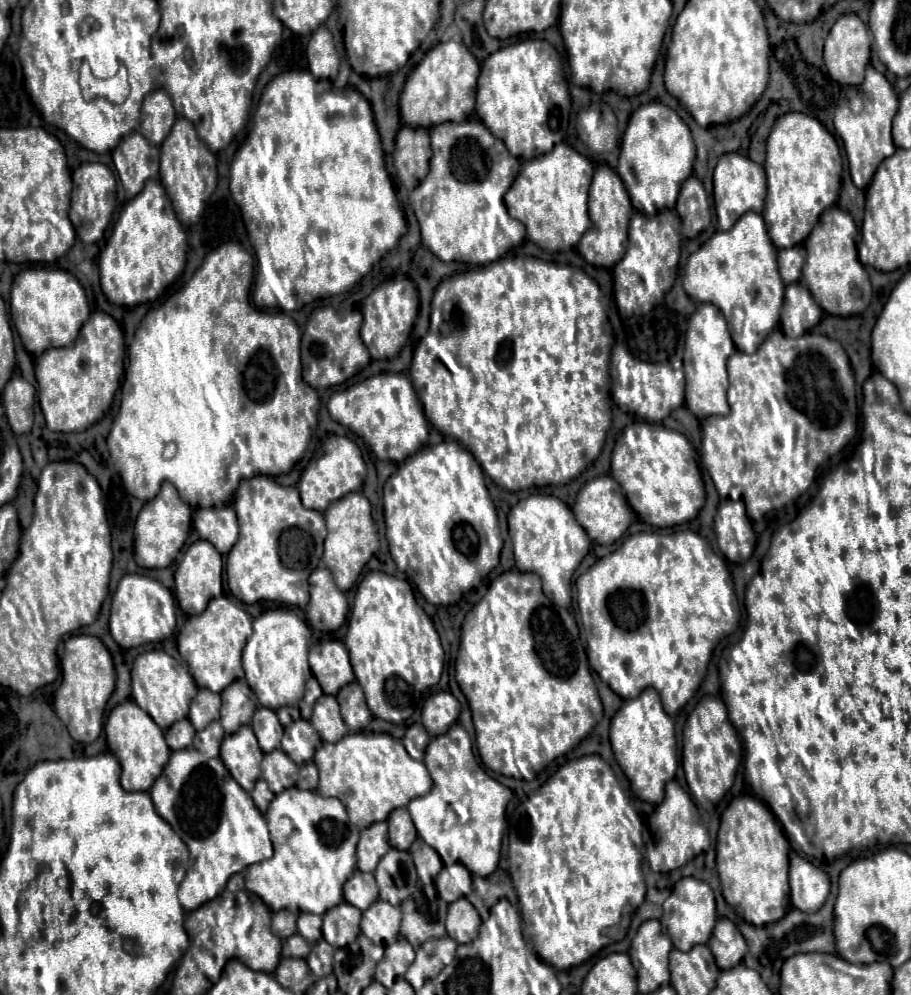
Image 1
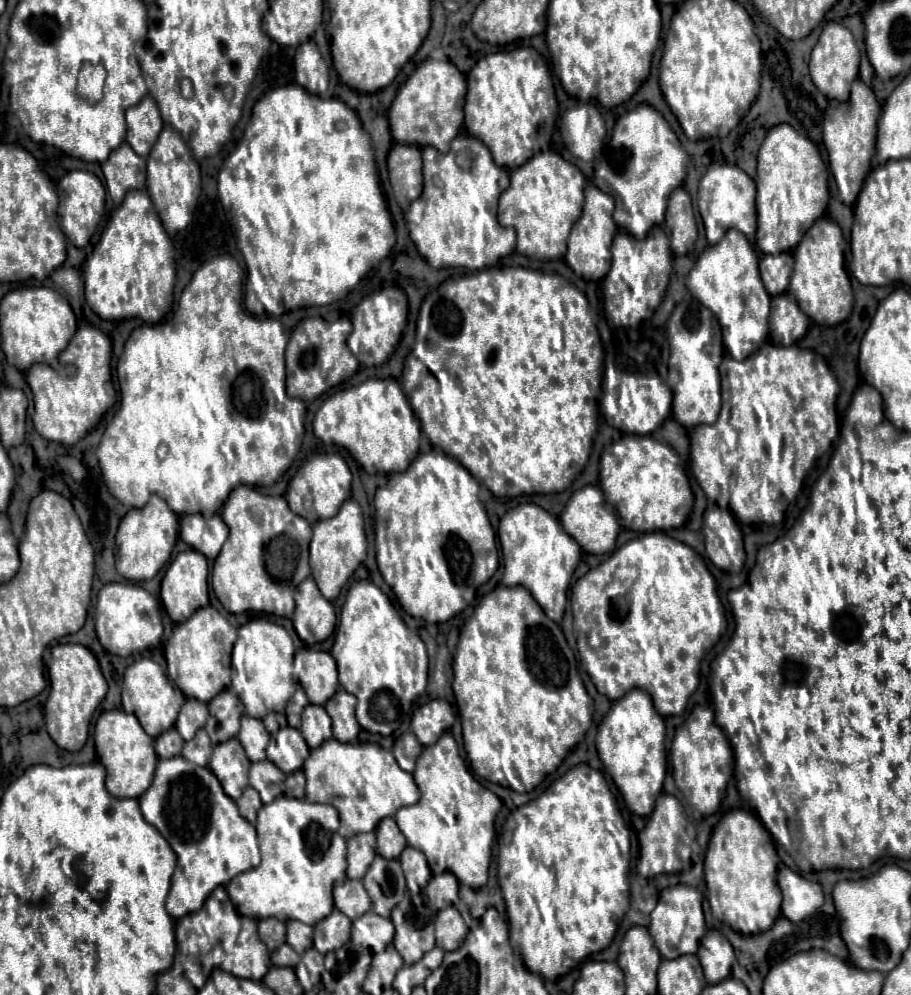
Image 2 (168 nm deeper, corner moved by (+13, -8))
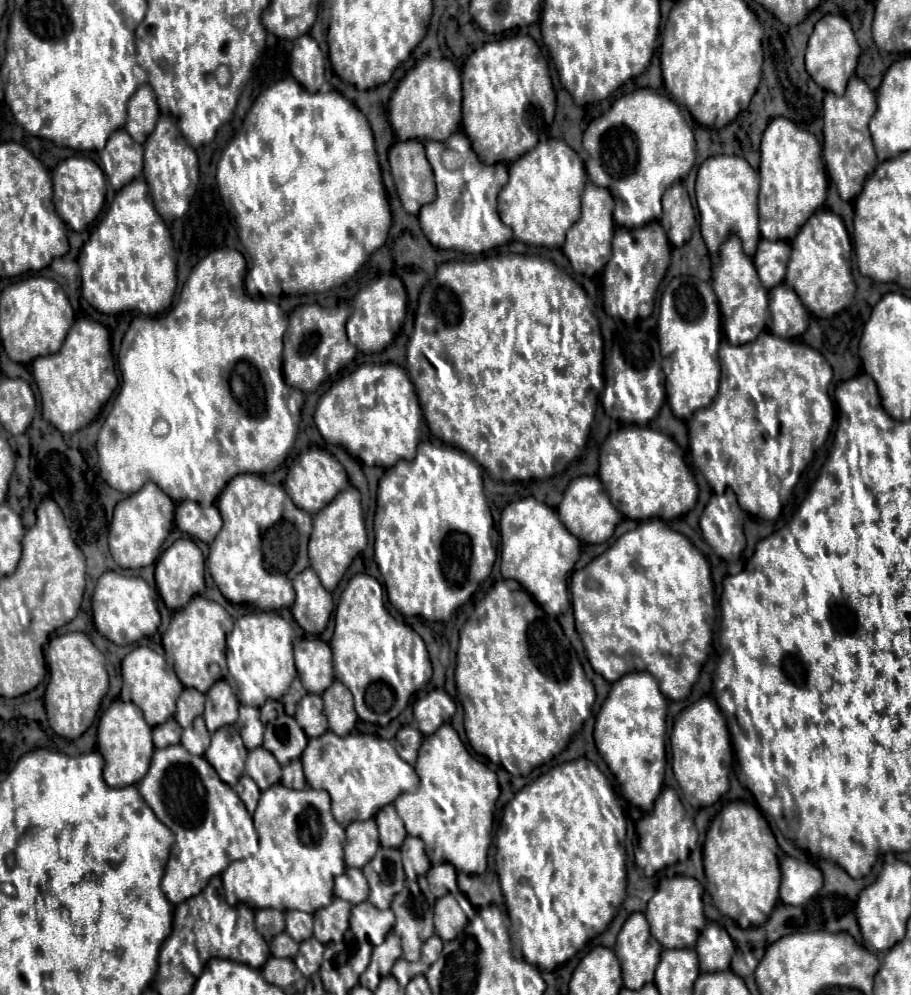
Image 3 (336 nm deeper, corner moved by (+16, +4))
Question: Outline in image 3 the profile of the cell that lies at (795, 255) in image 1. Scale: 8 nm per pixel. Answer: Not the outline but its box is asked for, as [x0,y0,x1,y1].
[752,239,790,289]

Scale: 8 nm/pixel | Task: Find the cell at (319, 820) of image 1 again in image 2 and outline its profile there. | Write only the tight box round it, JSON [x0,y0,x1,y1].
[227,795,347,925]

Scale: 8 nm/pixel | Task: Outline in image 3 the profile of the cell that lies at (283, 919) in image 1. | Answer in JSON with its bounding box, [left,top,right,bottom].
[256,909,284,941]

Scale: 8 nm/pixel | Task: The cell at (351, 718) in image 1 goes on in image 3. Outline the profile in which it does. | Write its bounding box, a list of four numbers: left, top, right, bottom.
[322,681,358,735]

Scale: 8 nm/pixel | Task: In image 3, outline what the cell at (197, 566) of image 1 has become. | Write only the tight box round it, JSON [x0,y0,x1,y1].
[156,539,204,611]

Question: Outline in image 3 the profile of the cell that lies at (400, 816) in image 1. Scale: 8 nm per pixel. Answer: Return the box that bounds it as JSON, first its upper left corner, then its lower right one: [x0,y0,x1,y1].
[376,805,406,847]

